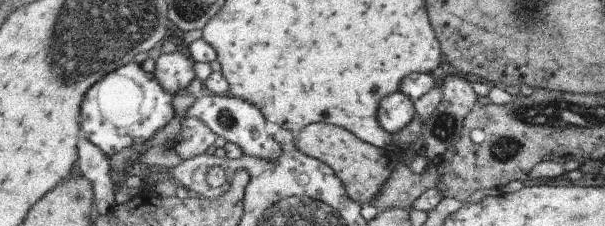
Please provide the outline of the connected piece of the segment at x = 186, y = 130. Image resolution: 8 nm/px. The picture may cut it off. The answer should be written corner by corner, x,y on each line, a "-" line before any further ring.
184,117
180,121
181,132
171,146
184,161
205,154
215,142
218,134
215,134
203,120
196,117

